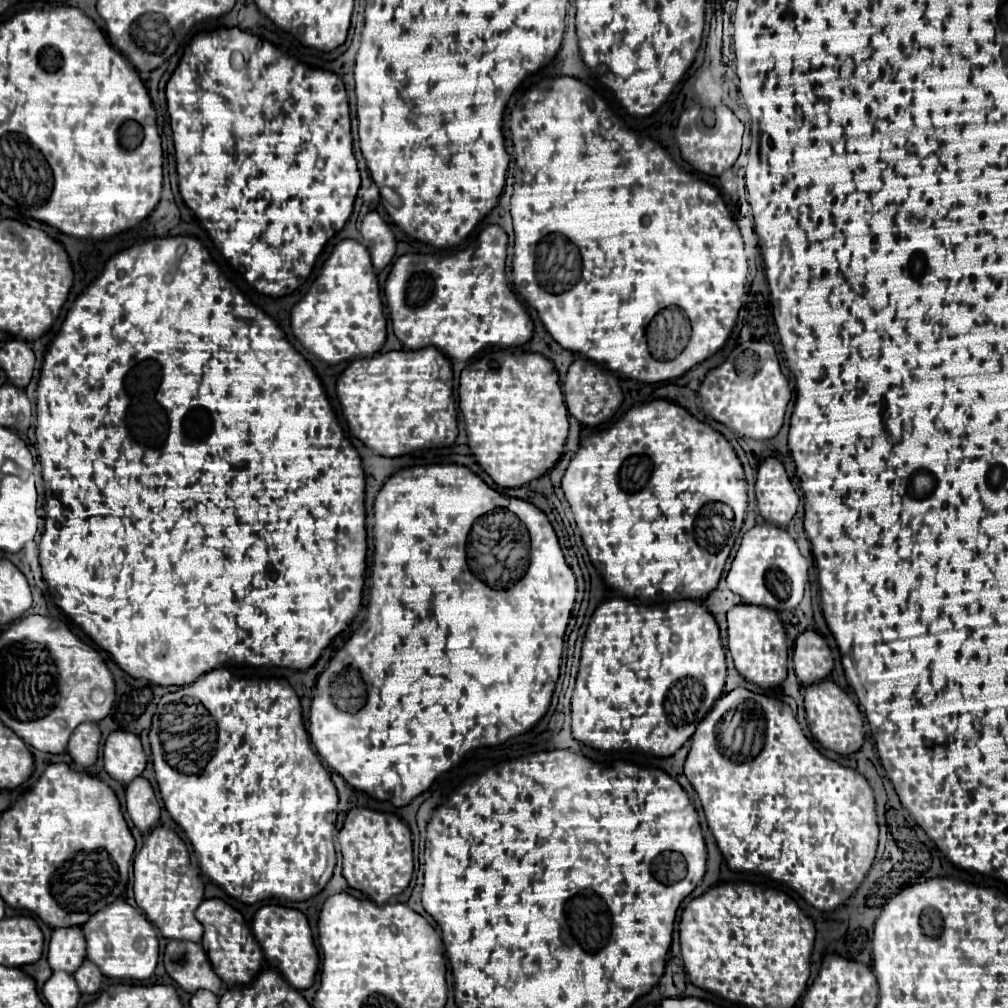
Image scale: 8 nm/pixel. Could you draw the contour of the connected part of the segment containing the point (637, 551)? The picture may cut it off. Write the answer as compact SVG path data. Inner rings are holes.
M652 400L648 404L634 406L610 430L598 432L598 434L592 434L588 438L580 440L580 448L576 450L576 454L570 460L570 466L562 478L562 490L564 490L564 496L574 512L576 526L580 530L582 542L588 550L592 564L602 572L602 578L608 586L620 590L628 598L658 596L660 600L686 598L699 601L706 599L714 590L714 586L718 586L718 580L722 576L724 564L726 564L730 550L734 546L734 540L742 528L742 522L746 516L746 506L748 506L744 470L742 470L742 464L740 464L734 448L730 446L730 442L720 432L712 430L708 424L696 420L688 410L684 410L682 406L668 402L668 400Z

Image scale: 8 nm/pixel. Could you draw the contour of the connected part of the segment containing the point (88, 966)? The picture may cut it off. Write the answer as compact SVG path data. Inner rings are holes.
M84 960L84 964L74 972L74 978L78 982L80 992L84 992L84 994L94 994L100 990L102 974L100 974L98 966L94 966L90 960Z

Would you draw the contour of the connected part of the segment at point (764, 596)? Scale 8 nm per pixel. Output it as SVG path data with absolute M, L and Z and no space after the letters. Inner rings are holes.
M762 524L744 534L726 580L728 588L746 604L766 606L776 612L792 610L804 596L808 582L808 560L800 554L796 540L784 528Z

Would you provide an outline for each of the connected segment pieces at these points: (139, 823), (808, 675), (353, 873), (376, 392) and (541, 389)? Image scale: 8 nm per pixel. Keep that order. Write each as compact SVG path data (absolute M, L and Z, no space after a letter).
M134 778L126 786L126 812L142 834L150 832L152 826L158 822L160 806L152 784L146 778Z
M806 630L794 644L794 672L804 686L824 680L834 668L832 652L818 632Z
M352 808L338 834L338 844L342 852L344 878L350 888L364 892L376 904L384 904L390 896L408 888L414 872L412 840L408 826L398 816L368 808Z
M434 346L422 350L392 350L372 358L358 358L338 378L336 394L350 432L380 456L392 458L420 448L452 446L458 436L456 404L452 400L452 366Z
M490 350L476 358L474 364L466 366L458 386L458 406L464 414L468 446L476 456L482 470L502 488L518 488L530 480L540 478L556 466L564 452L568 436L568 408L564 402L562 388L554 364L542 354L524 352L520 356L502 350Z

